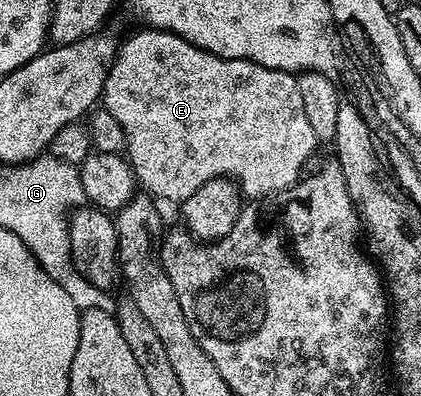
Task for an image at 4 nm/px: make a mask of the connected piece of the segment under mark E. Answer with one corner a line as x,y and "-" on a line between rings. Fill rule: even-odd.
144,27
139,31
143,32
133,33
124,44
122,41
118,45
115,61
111,64
107,81
103,87
101,104
102,107
109,110
109,114
113,114
113,118
117,118
117,122
121,122
121,128
125,130
127,138
126,159
131,167
135,169
136,181
142,187
144,184
148,188
144,189
156,201
185,201
193,194
197,194
197,190
201,190
201,186
205,186
205,182
222,176
234,180
239,185
239,191
244,197
259,196
258,198
270,198
276,192
283,192
286,188
293,187
299,181
304,175
305,169
303,167
306,166
307,159
315,152
317,141
313,134
313,126
309,123
309,117
305,114
305,105
301,98
301,90
297,86
297,79
292,73
266,68
248,60
226,60
220,56
214,56
197,46
193,46
185,38
181,38
172,32
163,32
160,28

